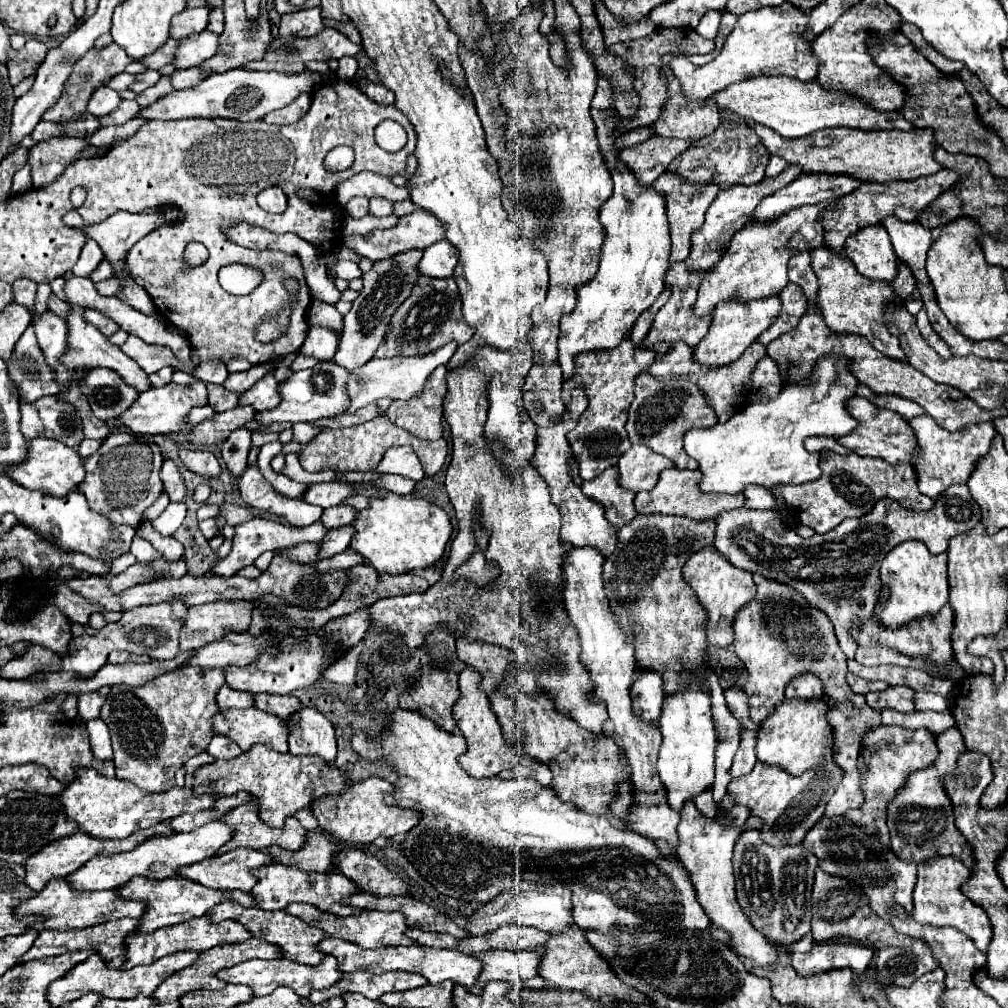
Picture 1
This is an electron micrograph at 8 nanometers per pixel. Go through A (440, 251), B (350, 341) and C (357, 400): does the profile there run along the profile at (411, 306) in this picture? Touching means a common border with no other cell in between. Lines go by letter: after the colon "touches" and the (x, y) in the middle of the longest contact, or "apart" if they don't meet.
A: touches (434, 277)
B: touches (393, 314)
C: touches (417, 355)

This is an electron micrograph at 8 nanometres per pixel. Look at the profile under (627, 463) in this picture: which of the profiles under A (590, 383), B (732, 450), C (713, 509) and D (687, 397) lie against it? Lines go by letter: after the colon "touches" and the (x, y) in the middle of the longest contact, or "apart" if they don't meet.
A: touches (622, 455)
B: apart
C: touches (657, 481)
D: touches (655, 452)

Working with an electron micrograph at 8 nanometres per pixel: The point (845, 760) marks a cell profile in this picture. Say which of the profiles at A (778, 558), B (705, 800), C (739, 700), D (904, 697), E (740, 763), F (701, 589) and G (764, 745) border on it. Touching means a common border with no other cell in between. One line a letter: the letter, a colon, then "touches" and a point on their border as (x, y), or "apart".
A: touches (836, 635)
B: apart
C: touches (747, 706)
D: touches (870, 705)
E: apart
F: touches (734, 619)
G: touches (829, 727)

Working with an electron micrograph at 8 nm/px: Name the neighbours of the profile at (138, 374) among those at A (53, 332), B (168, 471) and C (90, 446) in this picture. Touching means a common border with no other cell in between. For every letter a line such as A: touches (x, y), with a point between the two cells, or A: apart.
A: touches (66, 349)
B: apart
C: apart

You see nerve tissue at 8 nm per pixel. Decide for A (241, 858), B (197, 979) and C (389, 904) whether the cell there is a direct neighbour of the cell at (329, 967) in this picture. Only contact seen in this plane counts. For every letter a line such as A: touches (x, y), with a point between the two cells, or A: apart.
A: apart
B: touches (241, 962)
C: apart

